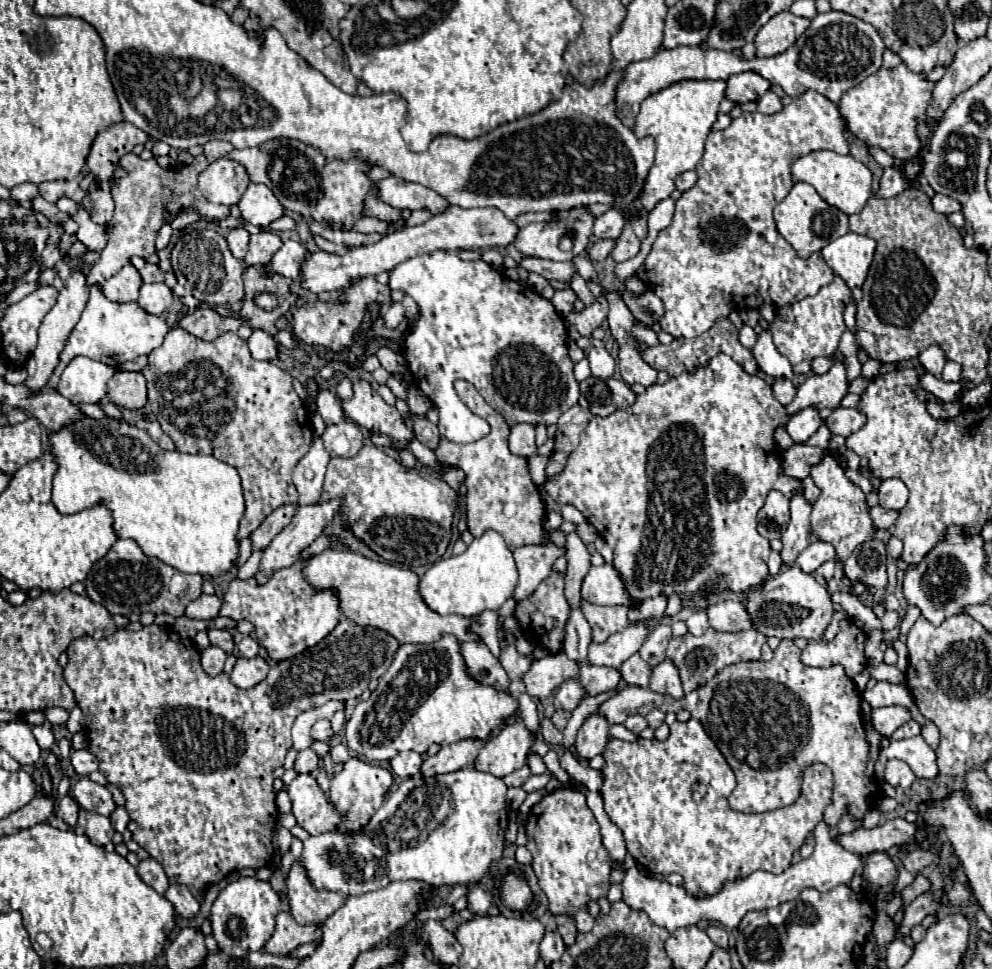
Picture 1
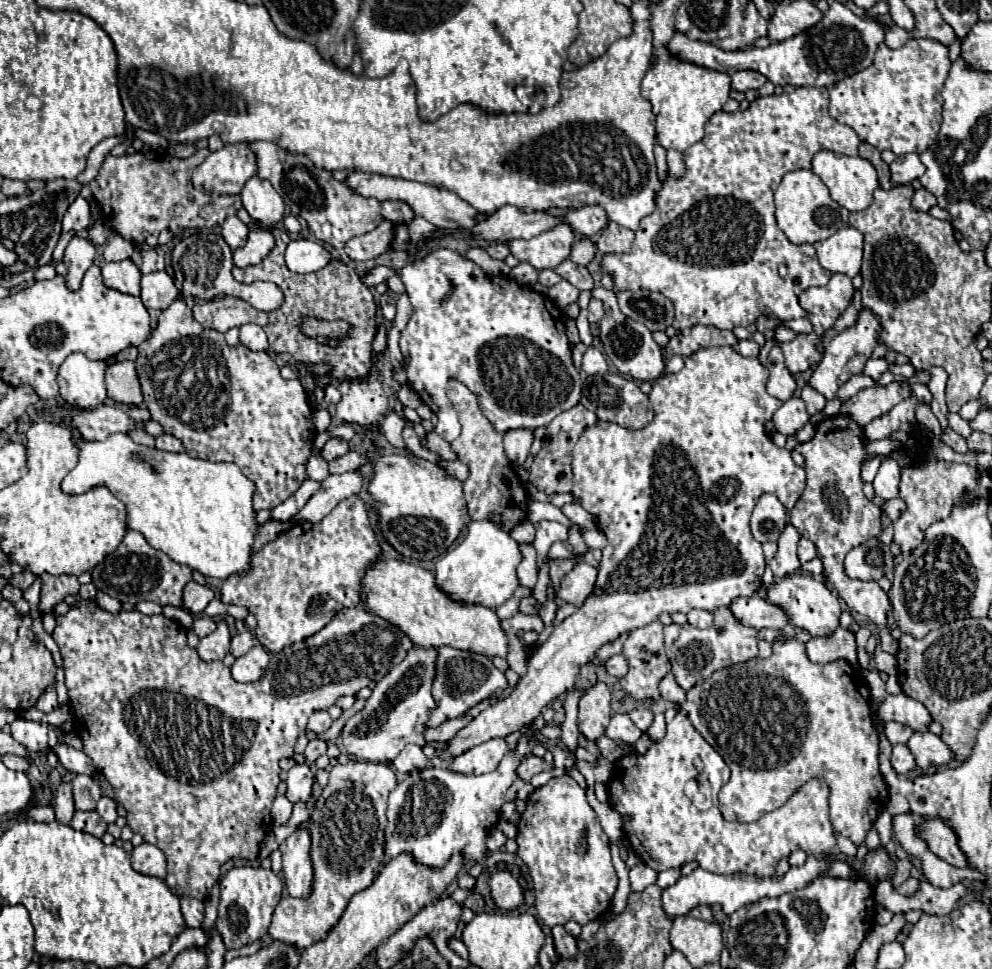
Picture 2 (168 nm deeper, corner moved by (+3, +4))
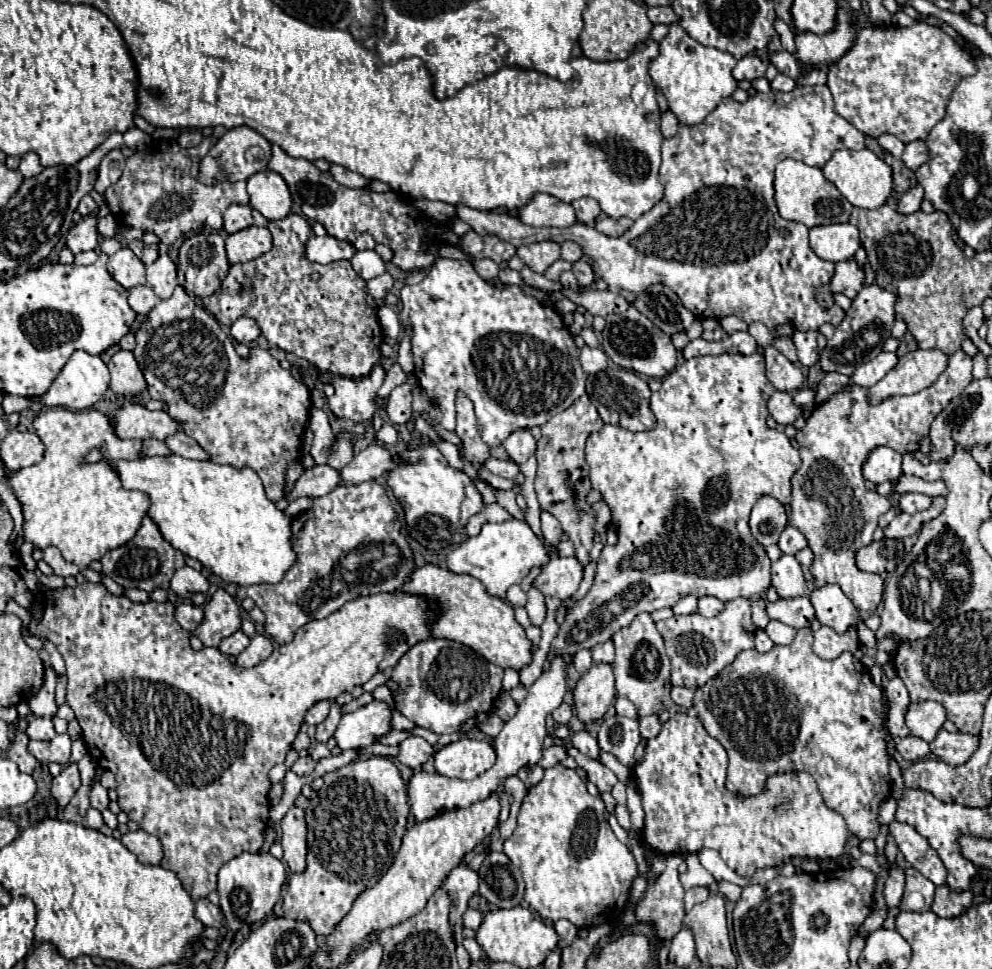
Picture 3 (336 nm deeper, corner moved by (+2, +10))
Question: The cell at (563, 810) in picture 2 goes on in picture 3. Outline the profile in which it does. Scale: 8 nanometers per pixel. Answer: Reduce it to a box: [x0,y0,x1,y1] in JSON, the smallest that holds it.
[503,764,637,928]

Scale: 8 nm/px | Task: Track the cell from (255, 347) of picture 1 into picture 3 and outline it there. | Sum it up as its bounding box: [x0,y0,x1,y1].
[231,318,261,344]

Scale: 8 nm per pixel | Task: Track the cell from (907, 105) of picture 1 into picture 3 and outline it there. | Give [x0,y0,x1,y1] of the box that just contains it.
[829,22,975,144]

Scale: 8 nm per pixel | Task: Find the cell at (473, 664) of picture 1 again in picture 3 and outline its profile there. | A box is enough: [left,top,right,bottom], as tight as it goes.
[391,638,503,734]

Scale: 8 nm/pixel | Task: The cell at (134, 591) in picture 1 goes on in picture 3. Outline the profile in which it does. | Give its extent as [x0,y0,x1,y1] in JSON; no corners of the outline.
[103,516,185,592]

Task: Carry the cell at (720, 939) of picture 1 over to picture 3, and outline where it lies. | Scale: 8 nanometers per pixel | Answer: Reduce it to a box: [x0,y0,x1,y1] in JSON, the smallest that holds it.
[685,888,709,910]

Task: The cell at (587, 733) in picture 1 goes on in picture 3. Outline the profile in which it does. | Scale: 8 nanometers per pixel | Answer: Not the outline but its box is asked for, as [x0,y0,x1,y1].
[575,664,615,724]

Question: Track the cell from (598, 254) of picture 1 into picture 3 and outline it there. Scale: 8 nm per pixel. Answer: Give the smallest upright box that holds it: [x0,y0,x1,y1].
[561,242,583,262]

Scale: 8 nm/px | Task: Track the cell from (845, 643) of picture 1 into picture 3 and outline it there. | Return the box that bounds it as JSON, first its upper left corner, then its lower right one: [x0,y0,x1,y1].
[813,626,859,660]

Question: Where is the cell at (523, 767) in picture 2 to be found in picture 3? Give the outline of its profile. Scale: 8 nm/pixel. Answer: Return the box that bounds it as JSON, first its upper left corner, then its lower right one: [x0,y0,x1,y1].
[539,744,567,768]

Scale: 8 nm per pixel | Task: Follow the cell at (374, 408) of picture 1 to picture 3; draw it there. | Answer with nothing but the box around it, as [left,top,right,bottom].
[327,364,385,422]

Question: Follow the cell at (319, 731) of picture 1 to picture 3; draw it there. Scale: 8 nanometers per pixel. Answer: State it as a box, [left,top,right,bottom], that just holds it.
[305,700,329,726]

